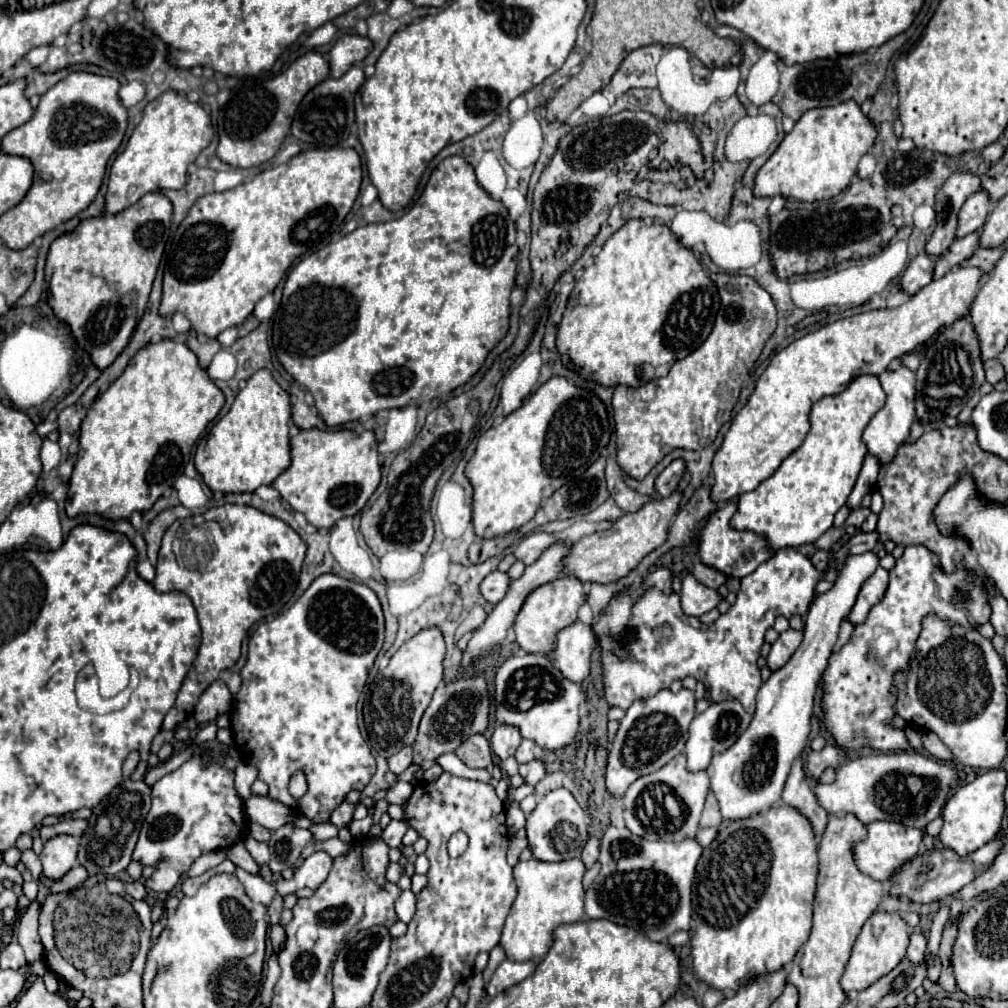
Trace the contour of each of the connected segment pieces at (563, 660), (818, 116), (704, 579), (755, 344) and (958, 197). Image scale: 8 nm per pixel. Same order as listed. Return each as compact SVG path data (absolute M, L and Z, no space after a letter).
M574 622L558 632L556 650L548 654L552 664L560 668L572 682L582 682L590 674L590 658L596 648L596 636L590 624Z
M854 100L830 108L808 110L756 172L754 196L784 196L800 202L828 200L850 184L860 158L872 148L874 140L876 128Z
M700 562L694 564L692 574L700 584L704 584L704 586L708 586L712 590L718 590L726 582L726 576L722 572L716 572L714 568L704 568L704 564L700 564Z
M726 272L710 274L710 278L718 286L720 312L704 344L692 354L688 354L684 360L678 360L664 378L656 378L640 388L614 388L612 408L616 424L616 462L620 470L634 480L642 480L674 448L700 450L714 442L718 430L730 420L730 414L734 410L734 404L738 402L742 384L748 378L750 368L758 360L766 340L776 330L776 308L772 304L772 298L752 278Z
M954 172L948 180L940 186L936 194L936 230L926 244L926 252L932 256L940 256L948 246L956 240L958 228L958 212L964 202L980 188L980 178L972 172Z

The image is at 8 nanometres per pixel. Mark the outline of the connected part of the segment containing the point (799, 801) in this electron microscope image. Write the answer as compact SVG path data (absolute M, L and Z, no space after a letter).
M796 760L796 764L792 766L792 772L790 772L784 792L782 792L782 802L786 806L796 808L802 816L806 816L814 828L816 840L820 840L820 836L828 824L828 814L824 812L824 808L820 808L820 804L816 804L816 796L812 796L810 780L804 776L802 760Z

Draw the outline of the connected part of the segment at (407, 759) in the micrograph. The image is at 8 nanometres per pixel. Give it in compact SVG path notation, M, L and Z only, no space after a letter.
M410 746L402 748L398 754L394 754L394 756L388 758L388 768L396 776L400 776L410 764L412 764L412 748Z

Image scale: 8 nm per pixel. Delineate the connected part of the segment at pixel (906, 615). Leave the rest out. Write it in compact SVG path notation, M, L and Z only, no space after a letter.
M908 546L896 560L890 572L890 586L876 608L872 608L868 620L854 628L848 644L840 652L830 656L824 672L826 696L826 728L836 742L844 748L872 746L882 752L904 752L910 748L904 730L894 730L890 718L894 716L894 674L908 666L910 654L916 644L916 636L922 628L922 618L928 612L936 612L954 624L968 624L972 628L988 622L988 600L984 600L984 588L968 580L972 570L962 562L958 572L940 572L936 556L924 546Z

